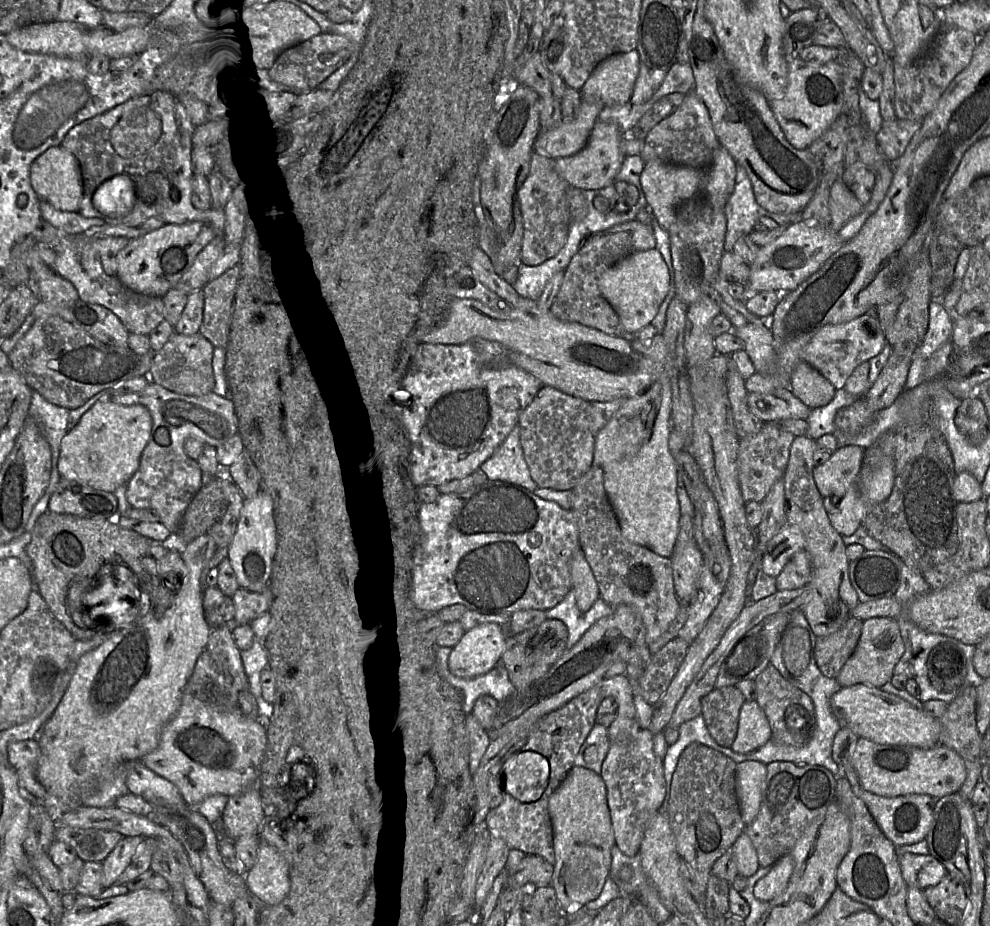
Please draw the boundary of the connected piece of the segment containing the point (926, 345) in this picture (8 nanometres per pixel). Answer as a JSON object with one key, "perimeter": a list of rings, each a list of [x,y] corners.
{"perimeter":[[[940,300],[929,303],[928,327],[919,346],[919,355],[929,358],[952,336],[953,321],[950,312],[945,309]]]}

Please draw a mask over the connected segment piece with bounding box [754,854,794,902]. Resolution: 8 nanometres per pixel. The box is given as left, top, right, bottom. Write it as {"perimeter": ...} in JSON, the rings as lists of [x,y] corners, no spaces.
{"perimeter":[[[789,854],[779,859],[770,869],[769,873],[758,881],[754,889],[755,897],[762,902],[770,902],[779,897],[787,887],[794,869],[793,857]]]}

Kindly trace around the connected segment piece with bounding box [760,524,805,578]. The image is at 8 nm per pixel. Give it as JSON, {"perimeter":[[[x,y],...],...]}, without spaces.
{"perimeter":[[[785,525],[768,543],[760,563],[760,570],[776,578],[791,556],[804,550],[805,538],[794,525]]]}

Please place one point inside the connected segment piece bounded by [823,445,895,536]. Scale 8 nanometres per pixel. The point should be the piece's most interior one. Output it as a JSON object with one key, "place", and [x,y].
{"place":[873,484]}

